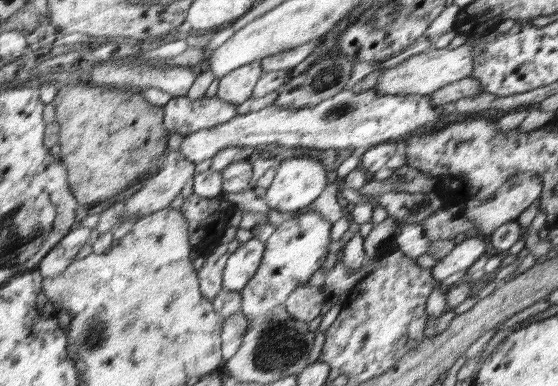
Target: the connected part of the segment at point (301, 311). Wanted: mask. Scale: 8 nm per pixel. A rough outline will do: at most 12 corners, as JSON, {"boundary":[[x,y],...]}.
{"boundary":[[300,285],[285,301],[286,312],[308,323],[328,296],[318,286]]}

